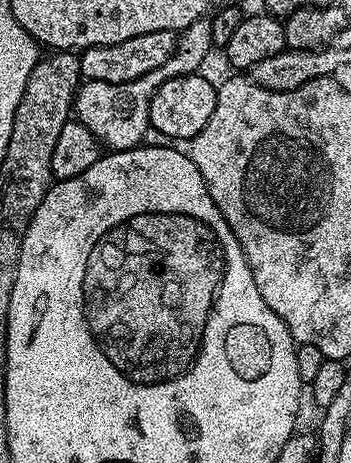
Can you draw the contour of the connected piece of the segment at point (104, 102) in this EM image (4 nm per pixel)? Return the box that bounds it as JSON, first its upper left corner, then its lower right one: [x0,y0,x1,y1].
[73,19,213,150]

